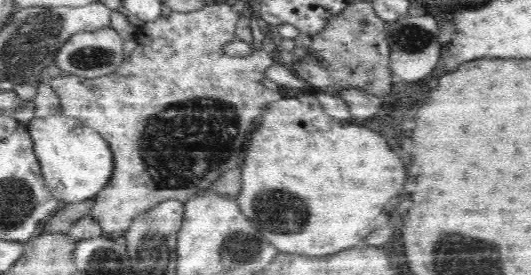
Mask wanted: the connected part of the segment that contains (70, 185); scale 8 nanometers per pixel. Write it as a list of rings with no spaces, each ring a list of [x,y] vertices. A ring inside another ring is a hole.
[[[55,113],[45,118],[35,117],[27,125],[33,139],[33,150],[45,181],[45,186],[57,200],[76,203],[94,198],[107,186],[113,174],[113,153],[107,140],[79,119]]]

